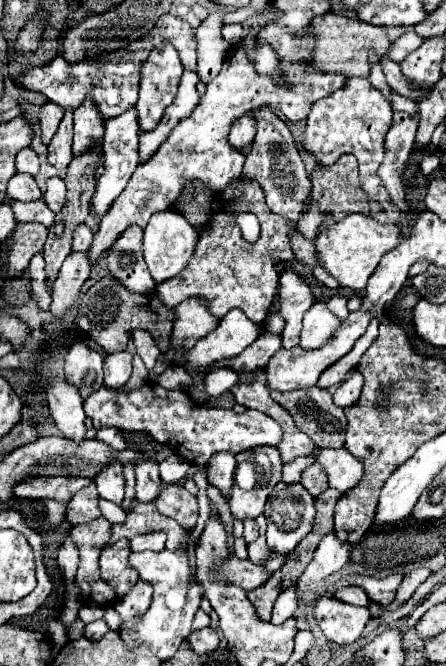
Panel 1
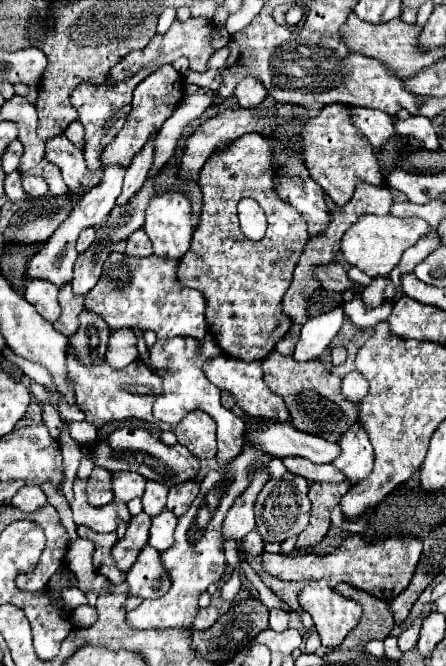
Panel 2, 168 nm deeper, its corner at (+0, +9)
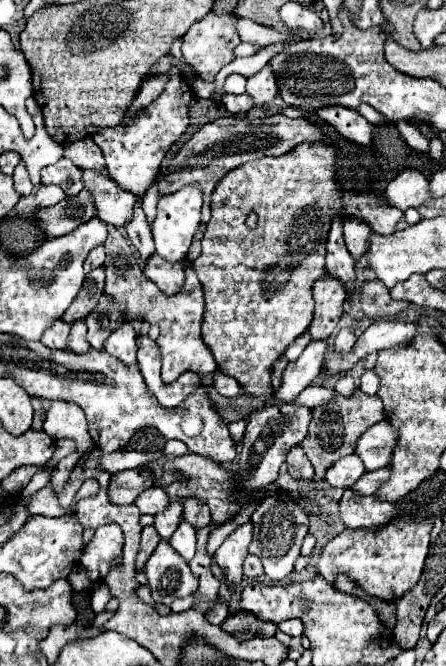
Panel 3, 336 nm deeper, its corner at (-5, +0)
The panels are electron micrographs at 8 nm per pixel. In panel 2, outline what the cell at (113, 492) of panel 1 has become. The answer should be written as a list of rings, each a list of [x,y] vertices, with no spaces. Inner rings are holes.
[[[130,471],[114,473],[114,477],[112,477],[114,499],[130,501],[134,497],[142,497],[144,495],[144,483],[146,483],[146,479],[140,473],[130,473]]]

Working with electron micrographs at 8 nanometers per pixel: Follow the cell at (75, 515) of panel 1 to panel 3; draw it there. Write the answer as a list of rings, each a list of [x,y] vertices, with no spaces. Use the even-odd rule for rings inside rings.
[[[139,468],[115,472],[109,484],[109,500],[113,504],[133,504],[139,492],[149,486],[153,486],[153,476],[149,476],[149,470],[143,470],[143,474]]]

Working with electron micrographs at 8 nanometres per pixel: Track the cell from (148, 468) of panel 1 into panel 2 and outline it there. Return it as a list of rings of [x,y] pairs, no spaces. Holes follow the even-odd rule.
[[[154,481],[146,483],[146,491],[144,491],[144,497],[142,497],[146,515],[156,517],[156,515],[162,513],[162,509],[166,507],[168,489],[170,489],[168,483],[154,483]]]

